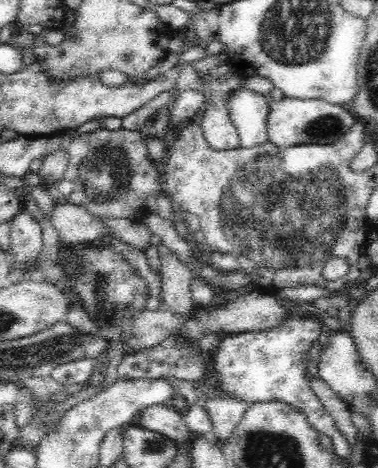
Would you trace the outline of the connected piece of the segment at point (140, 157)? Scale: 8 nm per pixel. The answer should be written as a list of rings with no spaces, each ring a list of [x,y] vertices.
[[[125,128],[115,130],[115,132],[113,130],[89,132],[89,134],[67,140],[65,150],[69,154],[67,172],[63,174],[63,178],[59,182],[45,186],[47,194],[57,204],[75,204],[99,220],[101,218],[131,218],[131,214],[149,212],[145,206],[145,198],[149,194],[159,194],[163,188],[161,168],[151,162],[149,148],[147,148],[147,142],[141,138],[141,132],[133,132],[133,130],[125,130]]]

